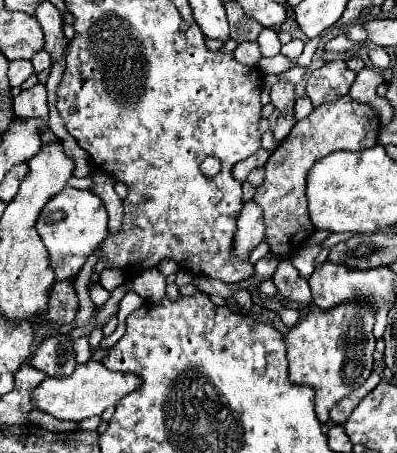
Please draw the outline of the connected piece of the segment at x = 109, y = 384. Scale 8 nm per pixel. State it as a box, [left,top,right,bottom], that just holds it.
[31,361,139,421]

